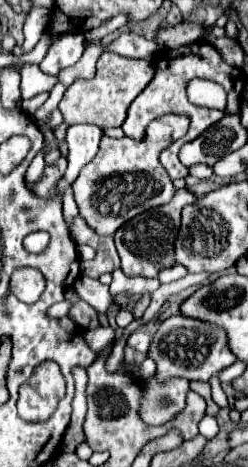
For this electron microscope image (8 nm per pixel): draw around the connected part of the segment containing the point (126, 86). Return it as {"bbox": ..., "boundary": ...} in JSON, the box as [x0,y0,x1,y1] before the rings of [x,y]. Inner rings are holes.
{"bbox":[59,53,155,131],"boundary":[[[103,53],[97,61],[97,73],[93,79],[77,79],[67,87],[59,111],[63,113],[63,121],[67,125],[75,123],[91,123],[101,127],[103,131],[111,127],[121,127],[131,101],[141,93],[141,89],[151,81],[155,67],[151,61],[143,59],[127,59],[115,53]]]}

